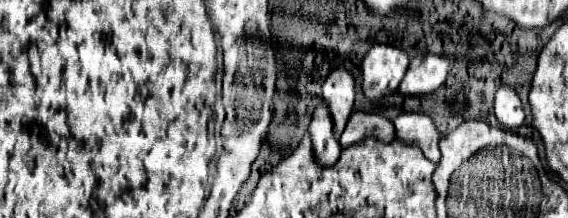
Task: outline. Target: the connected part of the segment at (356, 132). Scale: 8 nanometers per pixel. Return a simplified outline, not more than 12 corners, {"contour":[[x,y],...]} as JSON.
{"contour":[[355,111],[341,135],[343,149],[363,137],[395,139],[393,123]]}

